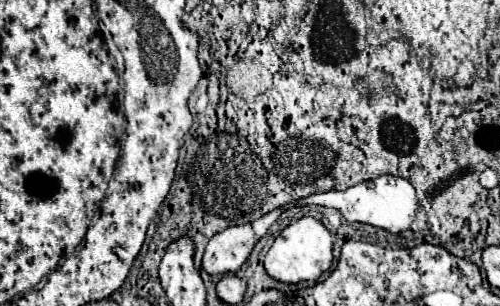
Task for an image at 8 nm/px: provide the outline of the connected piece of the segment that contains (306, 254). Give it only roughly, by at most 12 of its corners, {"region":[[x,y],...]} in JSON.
{"region":[[292,221],[264,257],[282,283],[316,281],[332,265],[332,235]]}

